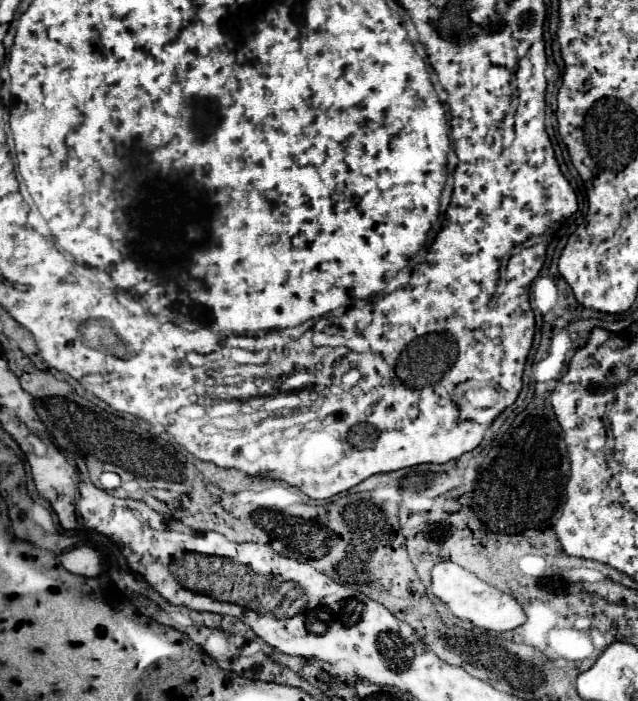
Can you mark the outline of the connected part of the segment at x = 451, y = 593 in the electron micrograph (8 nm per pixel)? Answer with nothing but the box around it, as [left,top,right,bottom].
[430,561,526,633]

